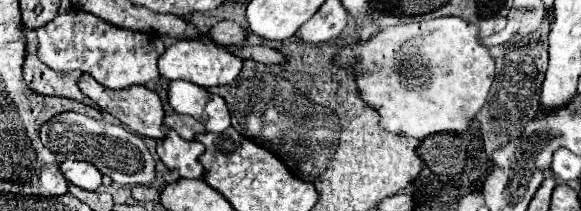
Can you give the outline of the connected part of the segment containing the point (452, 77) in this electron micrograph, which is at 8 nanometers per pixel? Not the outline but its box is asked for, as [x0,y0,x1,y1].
[336,18,494,140]

